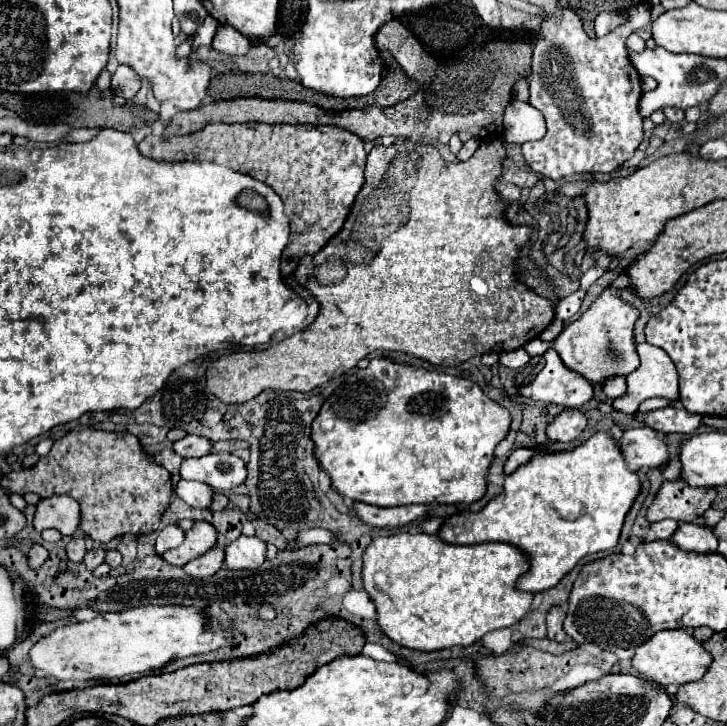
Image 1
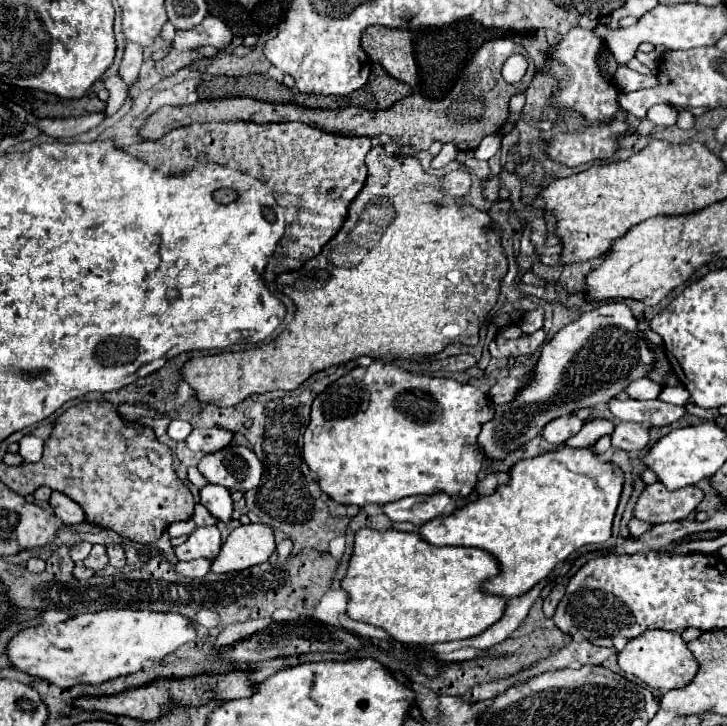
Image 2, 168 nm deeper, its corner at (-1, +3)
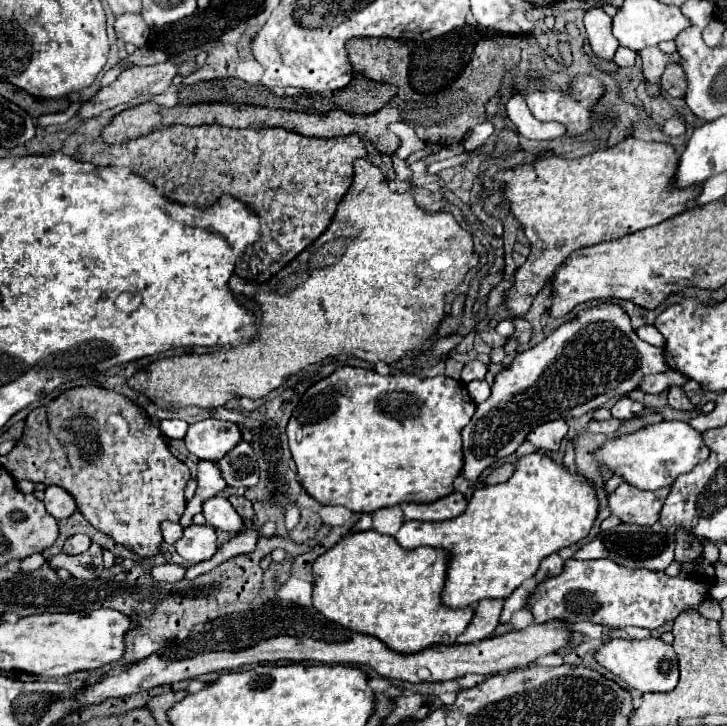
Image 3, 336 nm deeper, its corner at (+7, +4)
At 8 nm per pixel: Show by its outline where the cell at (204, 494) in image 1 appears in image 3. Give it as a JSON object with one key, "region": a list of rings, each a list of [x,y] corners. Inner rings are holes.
{"region":[[[214,496],[214,498],[206,500],[202,514],[206,518],[206,524],[214,526],[216,530],[238,534],[246,528],[242,516],[234,510],[234,506],[228,502],[228,498],[222,498],[222,496]]]}

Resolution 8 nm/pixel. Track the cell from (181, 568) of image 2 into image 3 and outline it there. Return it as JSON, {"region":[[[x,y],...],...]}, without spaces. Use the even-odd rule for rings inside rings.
{"region":[[[160,564],[150,570],[150,576],[158,582],[178,582],[184,578],[184,568],[178,564]]]}

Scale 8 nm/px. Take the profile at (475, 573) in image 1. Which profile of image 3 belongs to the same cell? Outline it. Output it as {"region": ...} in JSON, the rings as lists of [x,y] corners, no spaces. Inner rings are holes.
{"region":[[[376,530],[354,532],[326,550],[314,564],[312,604],[328,620],[384,642],[398,654],[416,654],[432,644],[452,646],[474,610],[452,610],[440,602],[448,554],[436,548],[402,550],[392,536]]]}

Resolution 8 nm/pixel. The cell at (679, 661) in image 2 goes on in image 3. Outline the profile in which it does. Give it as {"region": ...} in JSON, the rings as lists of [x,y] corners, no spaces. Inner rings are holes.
{"region":[[[612,638],[594,654],[594,660],[626,682],[630,688],[640,692],[670,692],[678,684],[678,658],[670,644],[664,644],[660,638],[646,640],[620,640]]]}

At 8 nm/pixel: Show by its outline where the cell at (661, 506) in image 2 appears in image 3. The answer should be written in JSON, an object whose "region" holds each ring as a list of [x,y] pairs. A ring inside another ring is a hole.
{"region":[[[620,484],[608,496],[608,508],[624,524],[652,526],[658,520],[660,506],[664,504],[666,496],[668,496],[668,488],[660,488],[656,492],[644,492],[644,490],[636,490],[634,486]]]}

